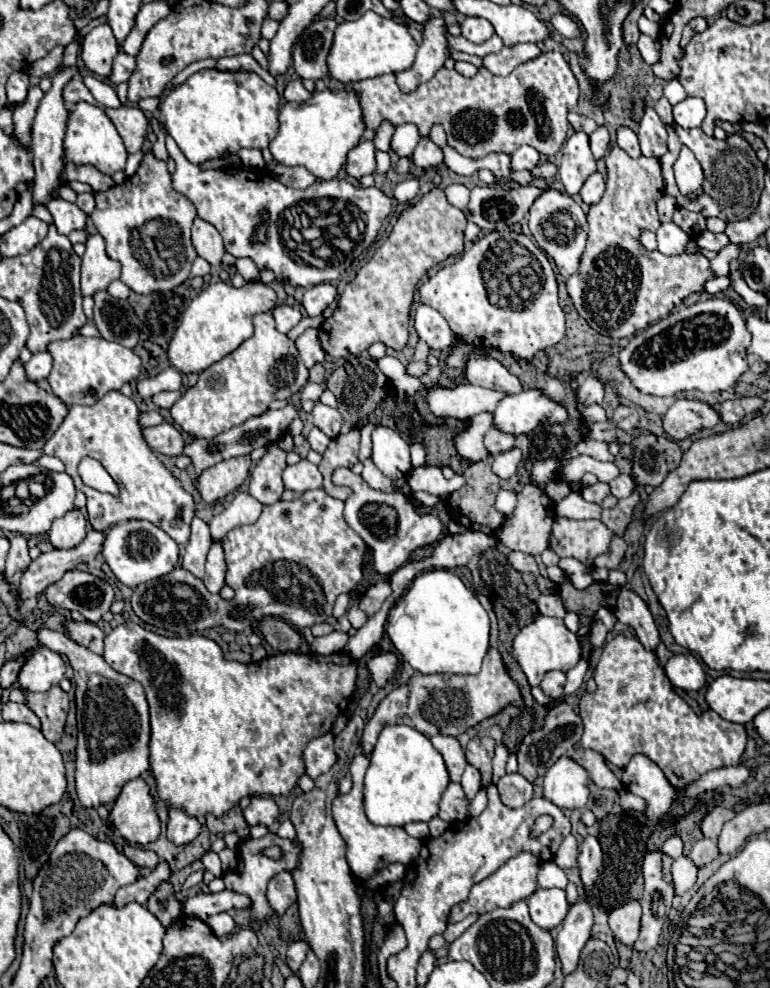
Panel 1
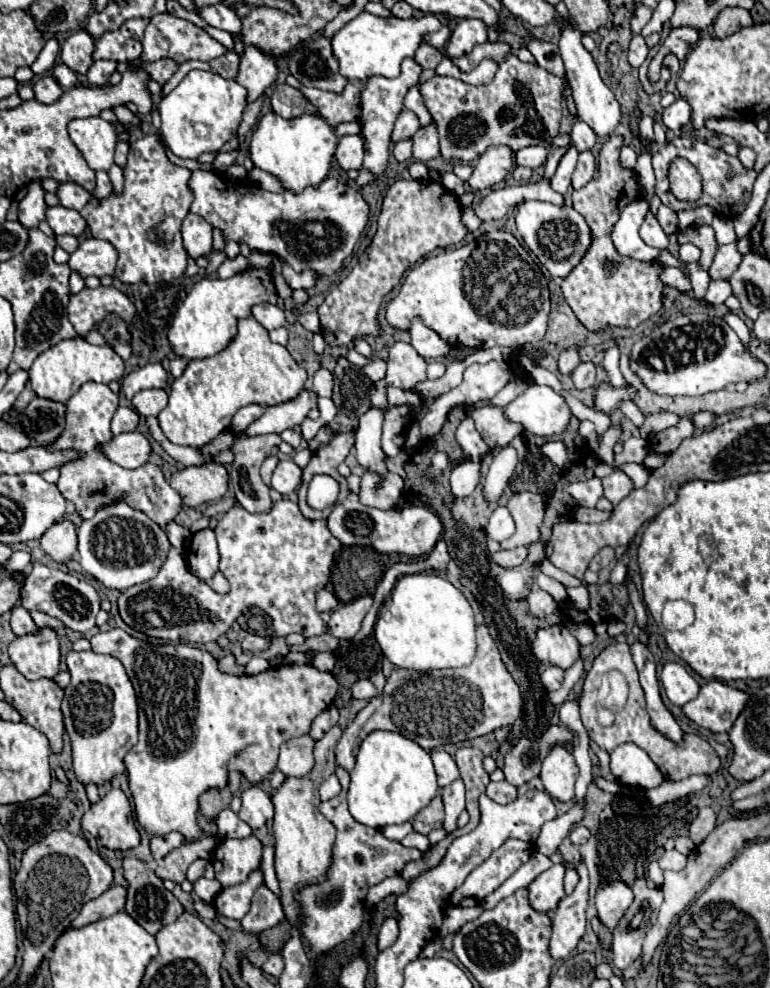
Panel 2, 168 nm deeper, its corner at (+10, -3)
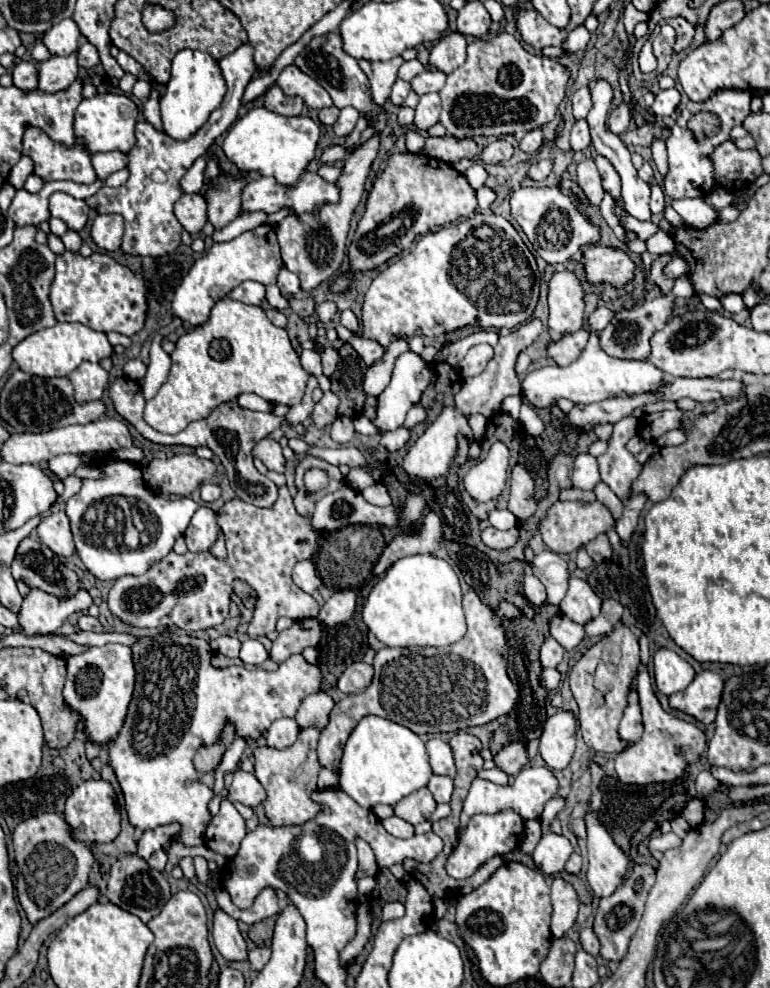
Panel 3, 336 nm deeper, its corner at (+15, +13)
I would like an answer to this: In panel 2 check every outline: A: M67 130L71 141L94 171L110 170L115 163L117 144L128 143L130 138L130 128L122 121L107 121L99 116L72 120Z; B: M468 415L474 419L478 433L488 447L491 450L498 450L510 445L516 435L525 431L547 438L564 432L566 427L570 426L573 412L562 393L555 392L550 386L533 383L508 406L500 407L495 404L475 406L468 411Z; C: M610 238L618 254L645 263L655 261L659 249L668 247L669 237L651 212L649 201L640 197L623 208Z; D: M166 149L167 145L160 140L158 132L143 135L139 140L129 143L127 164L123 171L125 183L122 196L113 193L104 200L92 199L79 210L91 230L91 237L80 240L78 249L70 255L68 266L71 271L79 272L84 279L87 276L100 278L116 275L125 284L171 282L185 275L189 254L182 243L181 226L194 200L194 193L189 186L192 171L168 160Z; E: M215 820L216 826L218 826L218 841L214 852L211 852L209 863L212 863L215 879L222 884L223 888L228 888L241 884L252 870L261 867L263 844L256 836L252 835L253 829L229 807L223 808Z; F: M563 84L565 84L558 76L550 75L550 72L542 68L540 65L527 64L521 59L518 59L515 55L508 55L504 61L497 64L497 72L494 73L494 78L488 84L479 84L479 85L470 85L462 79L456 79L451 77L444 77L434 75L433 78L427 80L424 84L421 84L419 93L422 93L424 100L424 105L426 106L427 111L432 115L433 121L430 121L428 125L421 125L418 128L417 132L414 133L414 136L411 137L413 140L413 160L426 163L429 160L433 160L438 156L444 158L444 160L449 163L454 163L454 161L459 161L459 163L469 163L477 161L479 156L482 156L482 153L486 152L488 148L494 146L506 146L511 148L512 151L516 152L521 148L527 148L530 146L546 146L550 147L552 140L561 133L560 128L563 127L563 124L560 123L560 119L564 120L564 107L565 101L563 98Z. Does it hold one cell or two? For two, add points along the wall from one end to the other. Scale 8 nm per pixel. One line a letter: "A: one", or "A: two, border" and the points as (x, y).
A: one
B: two, border (504, 407), (504, 414), (510, 420), (517, 421), (525, 430)
C: two, border (649, 209), (639, 225), (638, 232), (650, 246), (658, 249)
D: two, border (91, 237), (106, 239), (117, 249), (118, 257), (115, 264), (115, 274)
E: two, border (251, 835), (234, 837), (218, 839)
F: two, border (433, 121), (436, 125), (441, 155)

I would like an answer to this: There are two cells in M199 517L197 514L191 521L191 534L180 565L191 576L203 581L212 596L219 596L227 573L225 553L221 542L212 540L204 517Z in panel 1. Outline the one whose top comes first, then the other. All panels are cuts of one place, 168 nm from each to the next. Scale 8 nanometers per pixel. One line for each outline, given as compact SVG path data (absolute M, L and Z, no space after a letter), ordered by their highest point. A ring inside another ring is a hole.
M197 514L191 521L191 534L180 565L189 571L191 576L201 580L205 575L205 562L213 540L209 525L205 522L204 517L201 519L199 517L200 515Z
M213 541L205 562L205 575L201 579L212 596L219 596L224 587L227 566L221 542Z

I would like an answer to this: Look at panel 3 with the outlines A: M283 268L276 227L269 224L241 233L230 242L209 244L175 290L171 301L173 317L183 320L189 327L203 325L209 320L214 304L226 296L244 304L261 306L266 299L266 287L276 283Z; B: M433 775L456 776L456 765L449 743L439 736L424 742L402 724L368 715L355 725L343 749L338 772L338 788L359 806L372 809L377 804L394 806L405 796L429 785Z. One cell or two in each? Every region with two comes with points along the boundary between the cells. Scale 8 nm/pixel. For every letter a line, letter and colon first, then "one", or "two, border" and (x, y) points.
A: two, border (265, 287), (258, 281), (249, 279), (239, 283), (229, 295)
B: two, border (426, 742), (425, 751), (434, 774)

